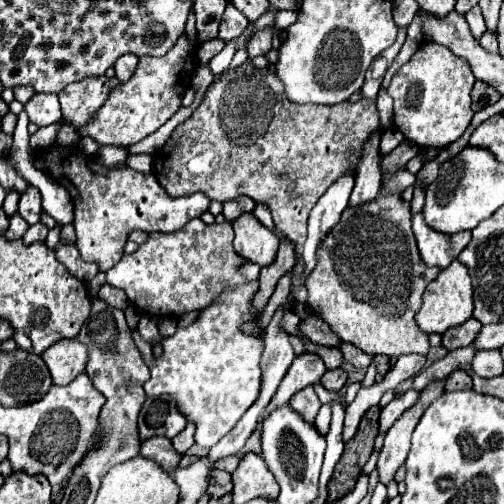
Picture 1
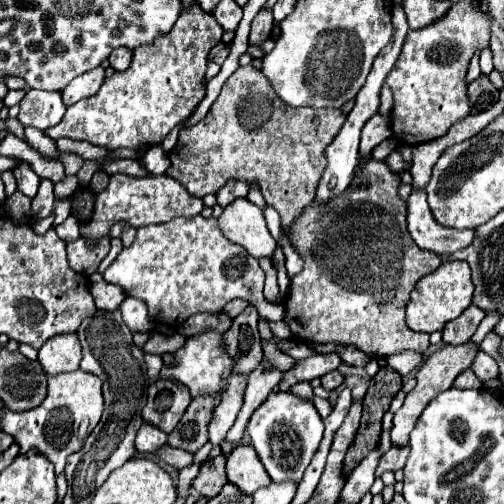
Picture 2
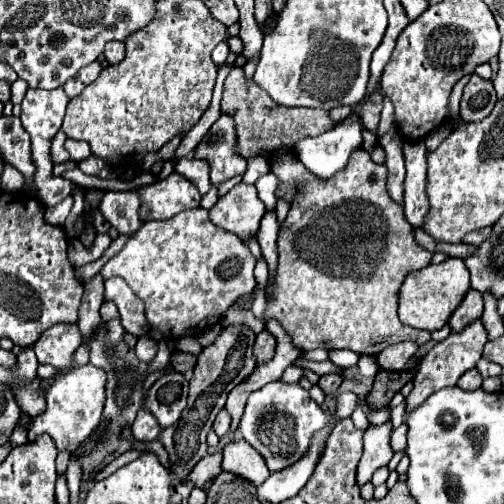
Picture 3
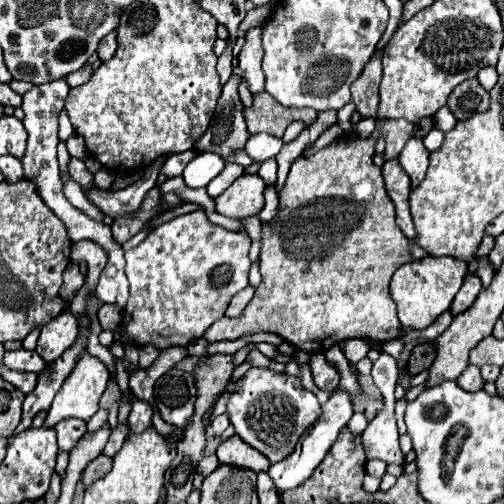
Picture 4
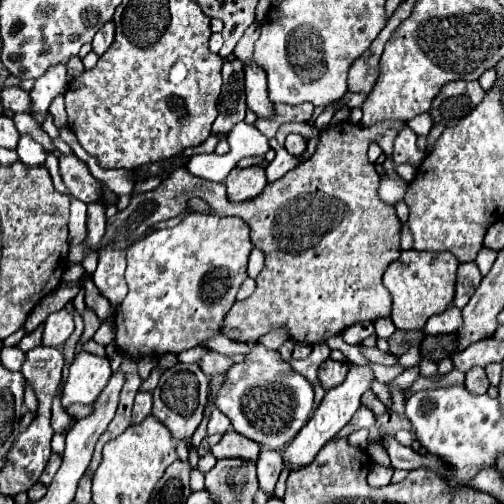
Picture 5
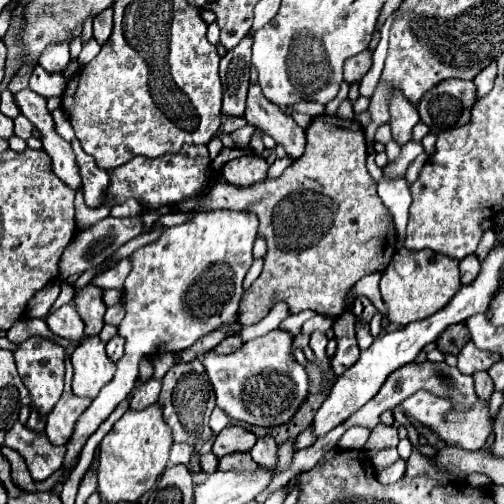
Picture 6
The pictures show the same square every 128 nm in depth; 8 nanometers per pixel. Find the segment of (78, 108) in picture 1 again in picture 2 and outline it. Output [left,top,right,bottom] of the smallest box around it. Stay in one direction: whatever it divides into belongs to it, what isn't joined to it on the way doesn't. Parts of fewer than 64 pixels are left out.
[62,66,104,106]

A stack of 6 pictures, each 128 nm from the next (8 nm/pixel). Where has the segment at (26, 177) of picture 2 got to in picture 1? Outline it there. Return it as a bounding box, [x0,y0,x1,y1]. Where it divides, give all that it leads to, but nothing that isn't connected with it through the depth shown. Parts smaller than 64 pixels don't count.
[18,186,42,224]

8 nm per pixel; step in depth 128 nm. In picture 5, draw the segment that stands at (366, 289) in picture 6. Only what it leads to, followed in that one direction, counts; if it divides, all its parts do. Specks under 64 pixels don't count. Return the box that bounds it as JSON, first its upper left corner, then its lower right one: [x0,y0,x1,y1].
[376,318,396,338]

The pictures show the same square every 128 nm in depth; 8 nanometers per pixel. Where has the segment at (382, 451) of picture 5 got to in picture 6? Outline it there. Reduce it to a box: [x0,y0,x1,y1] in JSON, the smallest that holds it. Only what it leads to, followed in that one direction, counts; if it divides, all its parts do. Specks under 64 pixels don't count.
[364,424,400,456]

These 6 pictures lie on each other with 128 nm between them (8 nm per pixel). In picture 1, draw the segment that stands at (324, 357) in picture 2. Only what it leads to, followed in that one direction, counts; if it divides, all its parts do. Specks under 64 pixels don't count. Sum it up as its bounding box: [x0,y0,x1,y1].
[264,352,326,416]

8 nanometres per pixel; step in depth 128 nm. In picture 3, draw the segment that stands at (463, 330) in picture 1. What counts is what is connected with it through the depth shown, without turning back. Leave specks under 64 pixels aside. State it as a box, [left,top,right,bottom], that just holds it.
[448,288,484,332]

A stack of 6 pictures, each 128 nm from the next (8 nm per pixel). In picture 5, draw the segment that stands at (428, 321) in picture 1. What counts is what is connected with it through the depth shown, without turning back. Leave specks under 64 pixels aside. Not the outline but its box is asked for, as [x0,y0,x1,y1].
[384,250,458,330]

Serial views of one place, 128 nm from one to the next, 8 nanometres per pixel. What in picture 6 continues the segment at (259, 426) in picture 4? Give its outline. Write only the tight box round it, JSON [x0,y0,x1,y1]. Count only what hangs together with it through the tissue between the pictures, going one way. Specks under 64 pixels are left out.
[204,328,308,426]

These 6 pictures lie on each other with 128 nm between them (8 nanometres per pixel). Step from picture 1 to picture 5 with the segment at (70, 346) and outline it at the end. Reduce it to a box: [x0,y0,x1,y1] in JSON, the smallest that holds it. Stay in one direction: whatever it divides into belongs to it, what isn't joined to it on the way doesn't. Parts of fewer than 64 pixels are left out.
[42,308,74,348]

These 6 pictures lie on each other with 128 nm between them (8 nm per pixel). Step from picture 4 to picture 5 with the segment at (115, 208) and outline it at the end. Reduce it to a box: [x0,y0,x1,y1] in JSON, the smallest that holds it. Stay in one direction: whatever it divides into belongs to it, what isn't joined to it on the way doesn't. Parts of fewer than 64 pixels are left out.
[58,154,96,204]

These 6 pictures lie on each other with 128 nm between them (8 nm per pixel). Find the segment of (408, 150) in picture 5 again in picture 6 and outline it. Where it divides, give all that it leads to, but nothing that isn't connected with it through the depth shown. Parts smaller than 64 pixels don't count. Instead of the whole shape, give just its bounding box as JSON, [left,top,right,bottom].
[388,88,420,146]

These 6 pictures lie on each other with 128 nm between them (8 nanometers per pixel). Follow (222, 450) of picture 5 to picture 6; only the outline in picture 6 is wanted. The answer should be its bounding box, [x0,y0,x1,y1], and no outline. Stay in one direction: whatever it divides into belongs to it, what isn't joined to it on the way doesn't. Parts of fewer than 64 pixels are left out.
[212,426,256,458]

